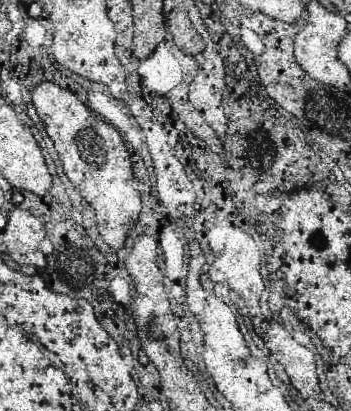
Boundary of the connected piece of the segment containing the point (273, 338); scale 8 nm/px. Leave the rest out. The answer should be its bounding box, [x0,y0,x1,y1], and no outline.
[258,322,320,388]

